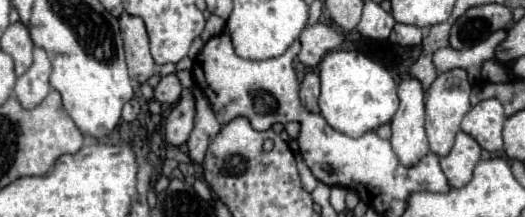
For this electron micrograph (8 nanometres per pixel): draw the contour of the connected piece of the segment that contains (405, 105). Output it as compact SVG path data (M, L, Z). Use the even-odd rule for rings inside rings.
M408 77L398 85L400 107L392 119L392 149L398 159L410 167L428 153L428 139L424 133L424 87L416 77Z

